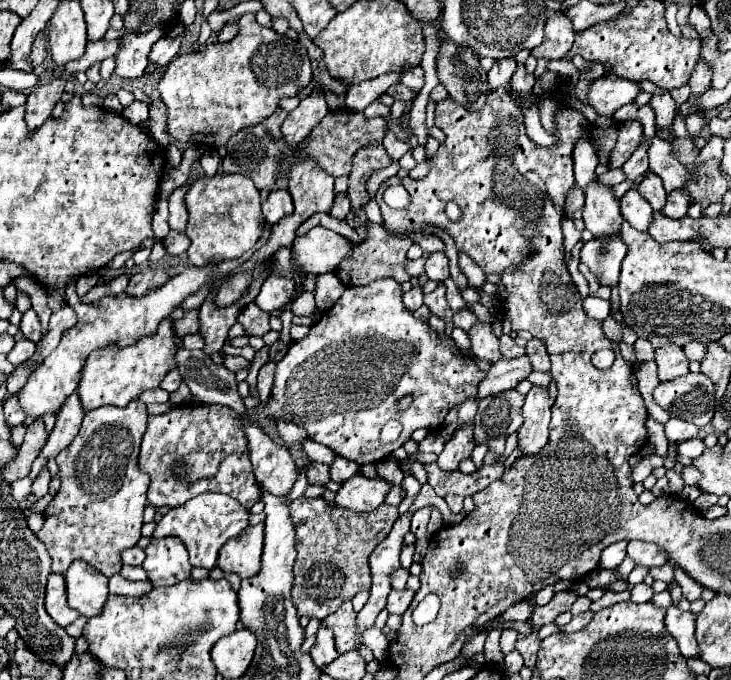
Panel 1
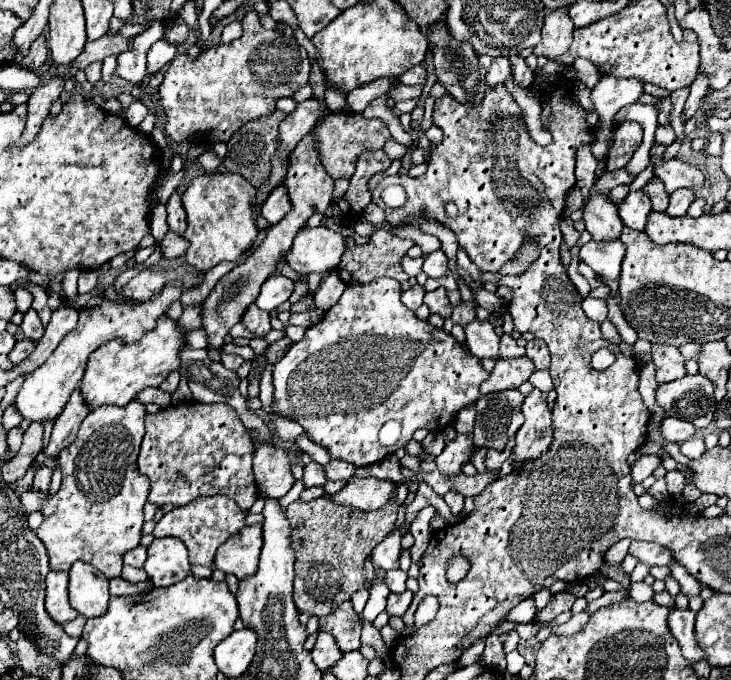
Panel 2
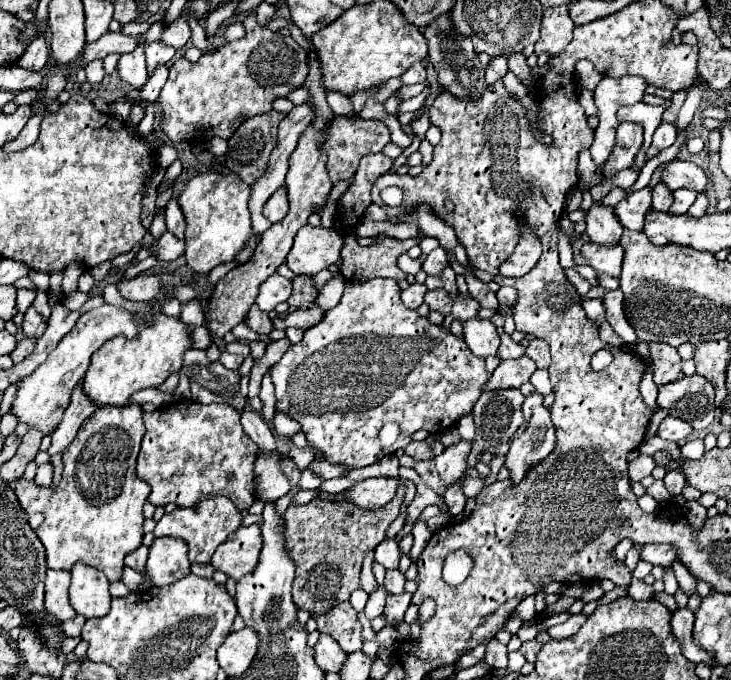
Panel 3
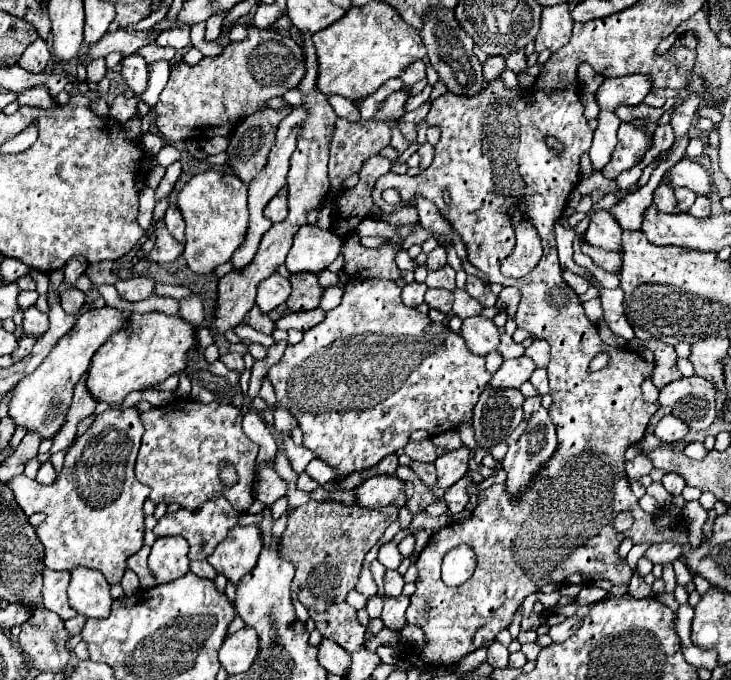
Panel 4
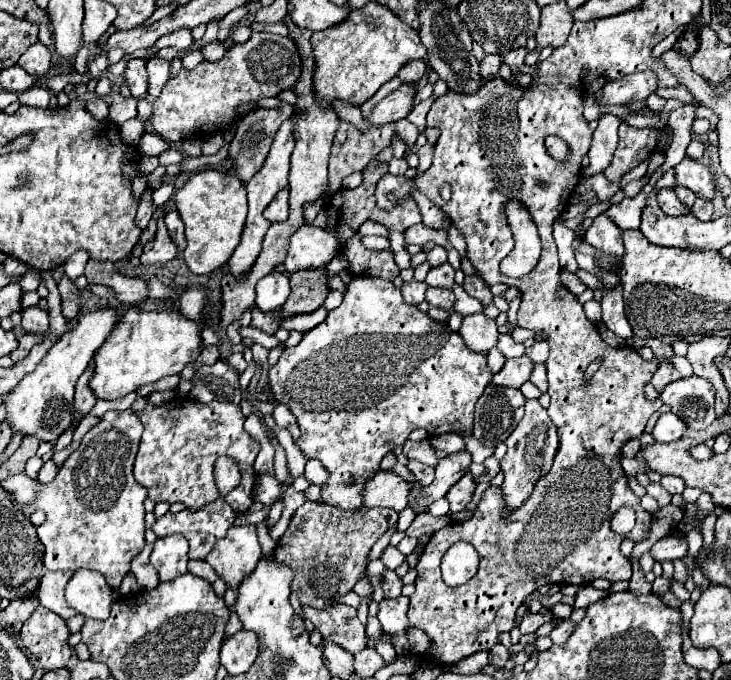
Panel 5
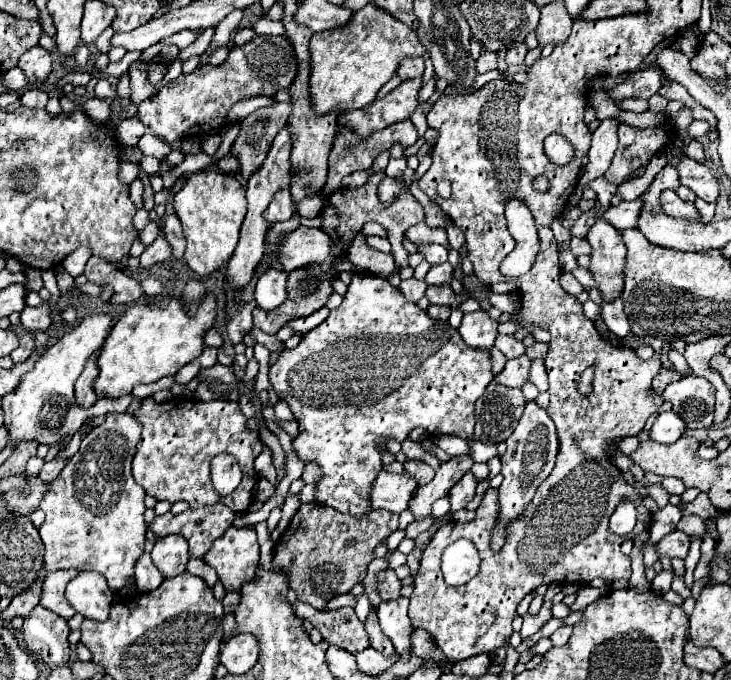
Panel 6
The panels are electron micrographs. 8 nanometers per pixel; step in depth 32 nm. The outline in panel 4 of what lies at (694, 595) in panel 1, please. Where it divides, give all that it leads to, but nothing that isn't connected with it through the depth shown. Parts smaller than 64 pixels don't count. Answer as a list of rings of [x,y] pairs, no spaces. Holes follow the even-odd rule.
[[[674,560],[674,570],[676,570],[676,580],[682,586],[688,586],[688,582],[692,582],[692,572],[686,568],[686,564],[682,560]]]

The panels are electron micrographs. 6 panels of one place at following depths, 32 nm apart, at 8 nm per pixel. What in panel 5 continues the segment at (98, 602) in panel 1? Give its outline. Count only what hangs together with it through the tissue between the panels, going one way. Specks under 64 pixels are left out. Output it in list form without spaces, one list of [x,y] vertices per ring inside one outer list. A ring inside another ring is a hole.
[[[80,570],[74,572],[66,586],[66,600],[82,616],[106,620],[112,606],[112,588],[108,588],[100,572]]]

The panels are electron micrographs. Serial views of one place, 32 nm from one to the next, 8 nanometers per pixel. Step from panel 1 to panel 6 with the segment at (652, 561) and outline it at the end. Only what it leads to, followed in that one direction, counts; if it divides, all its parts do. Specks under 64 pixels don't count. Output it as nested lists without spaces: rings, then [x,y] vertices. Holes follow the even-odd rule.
[[[670,532],[668,536],[664,536],[658,544],[658,554],[660,556],[668,556],[668,558],[686,558],[688,550],[690,550],[690,538],[684,532]]]

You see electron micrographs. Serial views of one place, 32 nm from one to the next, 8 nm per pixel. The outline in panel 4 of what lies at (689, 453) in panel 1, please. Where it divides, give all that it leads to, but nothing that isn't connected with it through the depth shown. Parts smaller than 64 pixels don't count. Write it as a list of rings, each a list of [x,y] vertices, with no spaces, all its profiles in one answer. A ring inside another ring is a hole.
[[[693,442],[686,446],[684,454],[692,459],[702,460],[708,454],[708,450],[703,443]]]

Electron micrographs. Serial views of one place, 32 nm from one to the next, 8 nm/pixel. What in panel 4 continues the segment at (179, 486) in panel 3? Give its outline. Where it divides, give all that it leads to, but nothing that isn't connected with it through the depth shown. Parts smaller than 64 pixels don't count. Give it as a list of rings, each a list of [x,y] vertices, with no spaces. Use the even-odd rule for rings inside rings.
[[[174,400],[166,406],[158,406],[158,408],[150,408],[146,412],[140,414],[142,422],[144,422],[144,436],[142,436],[142,446],[138,452],[138,460],[136,460],[136,478],[140,482],[144,482],[146,486],[150,486],[150,500],[154,504],[158,502],[166,502],[166,504],[180,504],[182,508],[188,510],[196,510],[200,508],[206,500],[214,500],[218,496],[226,496],[226,500],[230,500],[230,504],[236,508],[236,512],[246,512],[252,502],[252,486],[254,486],[254,478],[256,478],[256,456],[258,456],[258,444],[252,442],[244,430],[242,430],[242,412],[240,408],[232,406],[232,404],[220,404],[220,402],[212,402],[212,404],[200,404],[194,400]],[[220,460],[228,460],[236,466],[236,472],[240,474],[240,480],[236,486],[232,488],[222,488],[220,480],[218,480],[218,468],[220,468]]]

